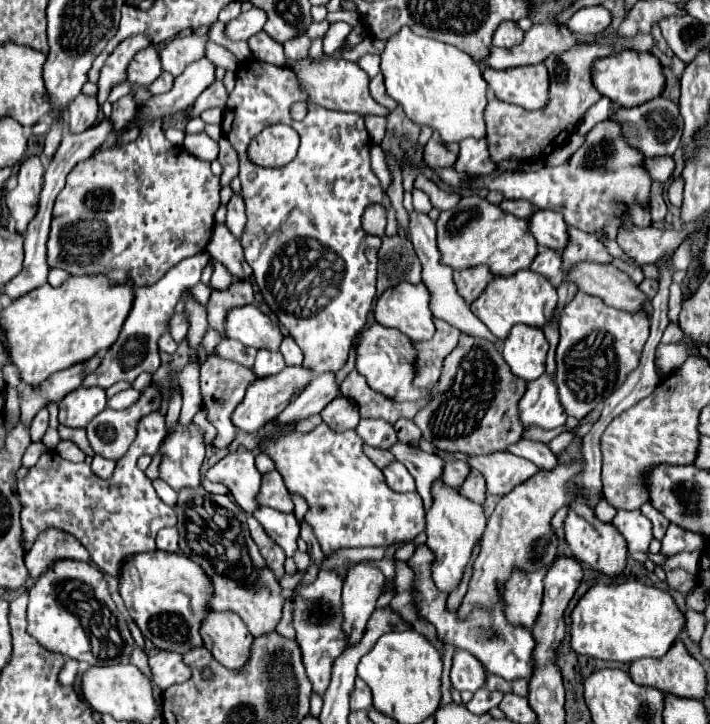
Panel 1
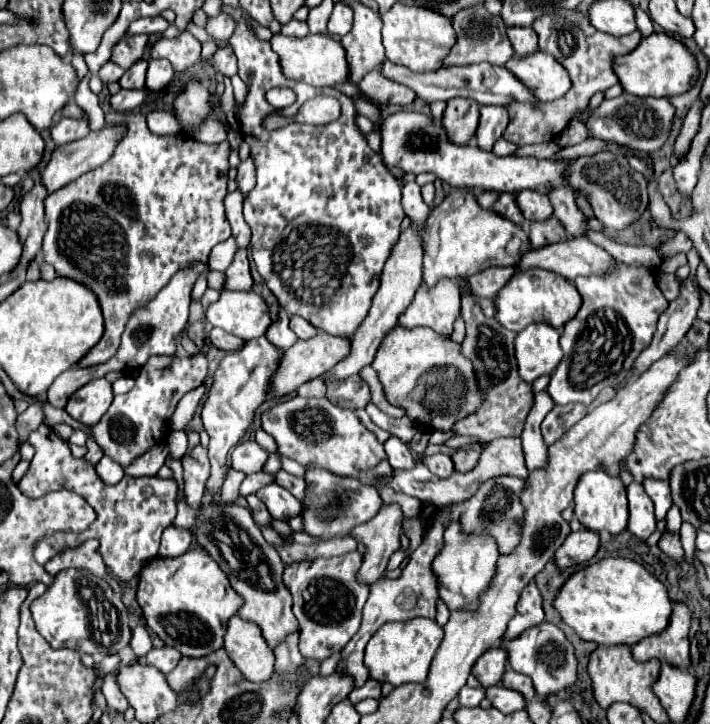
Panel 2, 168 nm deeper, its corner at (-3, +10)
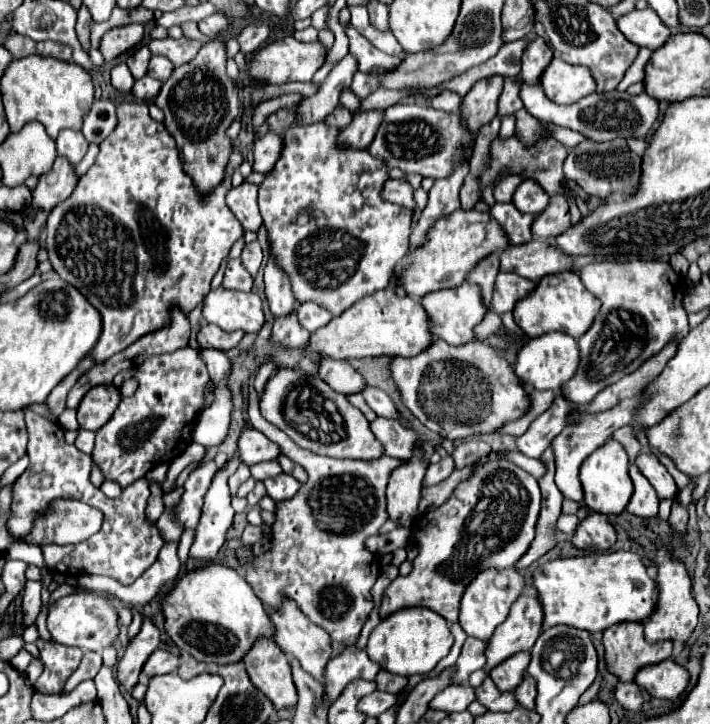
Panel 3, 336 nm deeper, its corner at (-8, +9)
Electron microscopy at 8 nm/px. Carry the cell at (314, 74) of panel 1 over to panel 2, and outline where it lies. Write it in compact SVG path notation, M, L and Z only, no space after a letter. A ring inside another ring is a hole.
M282 34L272 36L270 40L272 50L280 56L282 70L288 78L306 82L314 88L332 88L336 84L346 84L350 82L350 70L348 70L348 60L346 60L346 50L342 42L328 38L328 36L314 36L308 34L306 38L288 38Z

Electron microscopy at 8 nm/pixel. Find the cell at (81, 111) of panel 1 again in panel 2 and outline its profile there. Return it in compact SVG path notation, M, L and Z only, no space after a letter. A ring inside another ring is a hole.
M88 116L66 118L66 120L60 120L60 124L52 128L52 138L54 138L54 142L60 146L60 144L68 144L68 142L80 140L80 138L84 138L88 132L90 132Z

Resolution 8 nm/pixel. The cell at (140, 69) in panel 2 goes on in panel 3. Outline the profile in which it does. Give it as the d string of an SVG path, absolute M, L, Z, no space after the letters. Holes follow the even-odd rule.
M141 45L139 49L135 49L129 57L127 57L127 67L131 71L131 75L135 79L141 79L147 73L147 63L151 59L151 53L147 49L147 45Z

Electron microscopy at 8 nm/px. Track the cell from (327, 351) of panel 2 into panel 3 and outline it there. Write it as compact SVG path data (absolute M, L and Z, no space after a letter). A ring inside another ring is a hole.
M393 289L375 291L369 297L359 299L339 317L329 321L325 327L317 329L311 335L311 345L305 355L317 365L321 355L333 359L353 359L353 357L371 357L371 355L389 355L389 357L413 357L425 351L435 341L435 335L429 327L429 317L419 301L405 293Z

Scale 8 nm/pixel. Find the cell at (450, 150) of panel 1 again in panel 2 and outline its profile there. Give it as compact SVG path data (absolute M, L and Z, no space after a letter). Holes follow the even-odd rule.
M468 98L448 100L442 126L452 144L458 144L458 146L468 144L478 126L478 104L468 102Z

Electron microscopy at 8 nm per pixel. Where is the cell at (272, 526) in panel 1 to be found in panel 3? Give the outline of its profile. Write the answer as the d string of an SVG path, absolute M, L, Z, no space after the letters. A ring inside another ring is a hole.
M279 473L279 475L275 475L275 477L269 477L269 479L265 479L263 483L265 483L265 487L267 487L267 493L269 493L275 501L291 499L291 497L299 491L299 487L301 487L301 483L299 483L295 477L287 475L287 473Z

